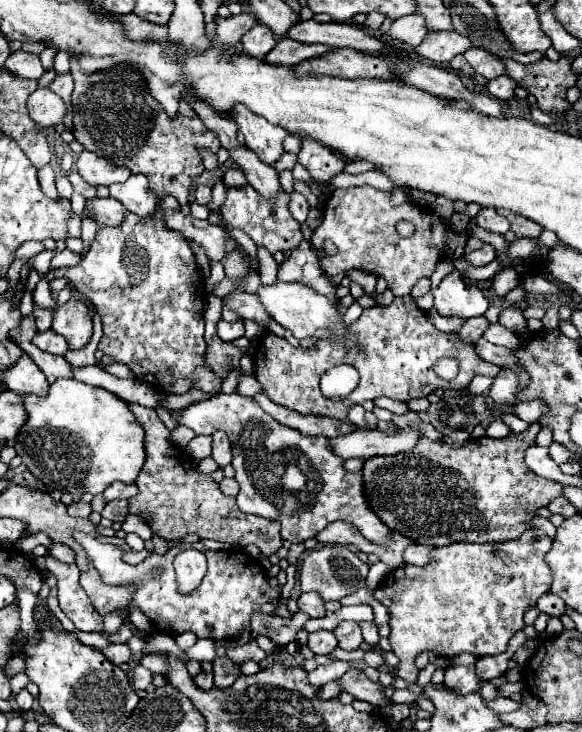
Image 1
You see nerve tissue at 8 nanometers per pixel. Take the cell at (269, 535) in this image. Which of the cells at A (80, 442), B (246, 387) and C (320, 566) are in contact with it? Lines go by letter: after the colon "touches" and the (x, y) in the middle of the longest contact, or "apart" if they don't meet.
A: touches (144, 438)
B: apart
C: apart

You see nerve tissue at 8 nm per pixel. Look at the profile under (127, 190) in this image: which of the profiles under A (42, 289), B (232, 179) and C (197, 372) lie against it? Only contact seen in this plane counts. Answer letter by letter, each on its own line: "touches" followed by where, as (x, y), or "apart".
A: apart
B: apart
C: touches (148, 216)

